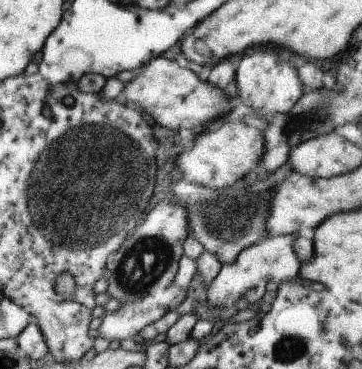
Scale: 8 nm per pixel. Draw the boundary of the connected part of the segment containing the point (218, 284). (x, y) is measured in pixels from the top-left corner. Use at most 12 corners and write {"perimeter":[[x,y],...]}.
{"perimeter":[[298,233],[266,237],[223,264],[206,303],[232,304],[262,278],[297,280]]}

